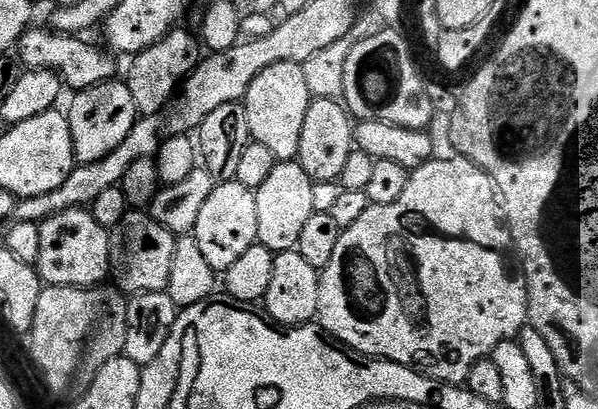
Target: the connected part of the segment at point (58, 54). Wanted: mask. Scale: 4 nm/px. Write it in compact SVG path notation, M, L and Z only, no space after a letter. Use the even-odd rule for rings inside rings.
M31 26L29 31L22 34L22 39L18 42L16 55L20 63L20 58L22 58L21 66L23 68L32 71L40 69L54 71L62 78L63 84L69 90L71 87L71 92L74 93L92 89L101 83L111 82L117 76L114 74L118 71L118 63L113 59L115 56L105 46L97 47L94 43L85 43L82 40L85 38L78 35L68 35L61 31L47 29L45 26L43 26L44 28L38 26Z

